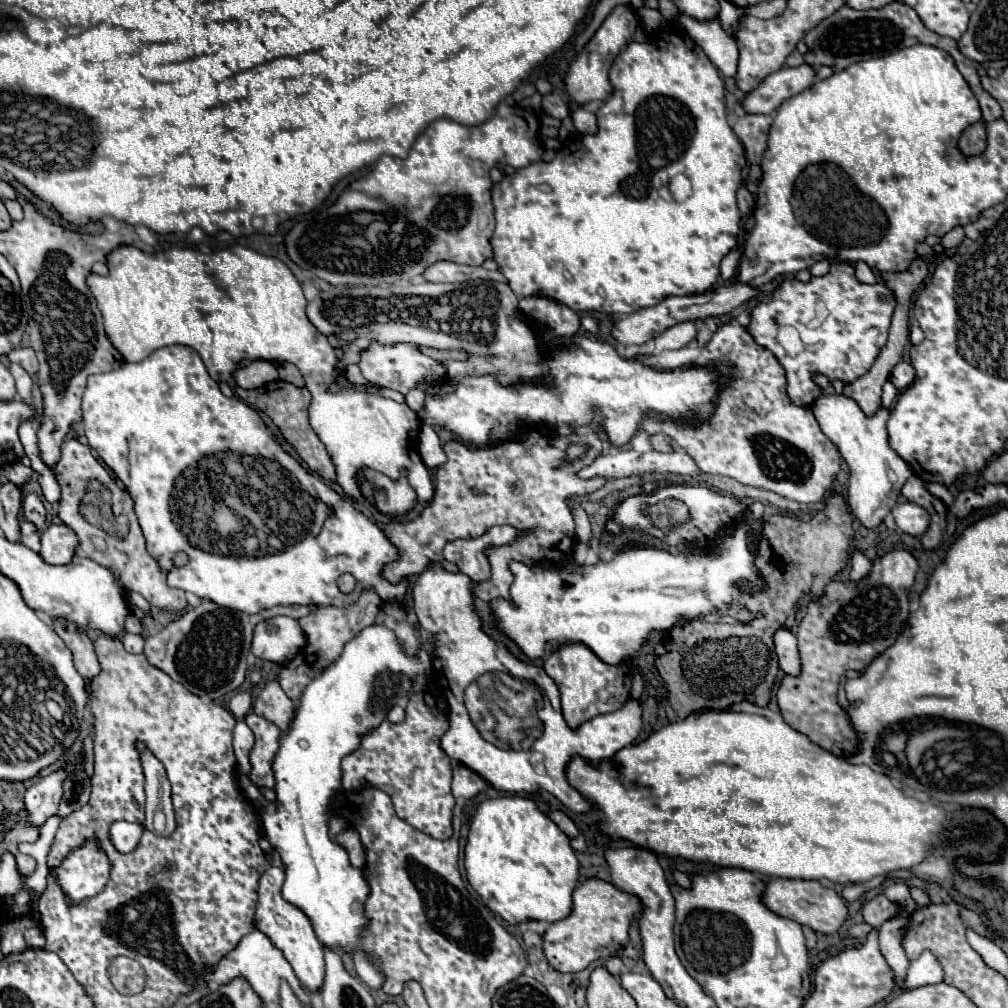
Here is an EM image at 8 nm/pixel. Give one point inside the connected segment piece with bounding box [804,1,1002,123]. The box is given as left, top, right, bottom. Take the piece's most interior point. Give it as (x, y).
(847, 36)

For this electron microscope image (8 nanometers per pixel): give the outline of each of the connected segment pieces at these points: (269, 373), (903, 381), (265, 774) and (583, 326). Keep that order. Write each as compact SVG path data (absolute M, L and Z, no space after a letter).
M252 361L234 373L234 383L242 389L256 389L276 379L278 379L278 371L268 361Z
M900 361L900 363L892 369L892 373L890 373L890 381L894 383L894 387L896 387L898 391L904 391L904 389L912 383L914 375L916 375L914 367L912 367L910 363L906 363L906 361Z
M248 713L246 715L246 725L252 729L256 743L250 751L250 781L256 787L270 787L272 789L272 755L276 755L276 743L280 739L280 729L258 717L256 713Z
M586 315L581 318L578 335L582 336L586 332L590 333L593 336L595 336L599 333L598 322L596 319L594 319L590 315Z

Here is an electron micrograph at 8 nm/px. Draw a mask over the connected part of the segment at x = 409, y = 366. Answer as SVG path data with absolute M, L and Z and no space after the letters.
M372 341L372 345L362 353L362 359L358 365L370 383L376 383L380 387L390 387L390 389L400 391L400 393L408 393L410 389L414 389L416 383L422 383L424 379L440 379L446 375L444 363L422 355L418 351L418 347L412 343L380 345L380 343Z

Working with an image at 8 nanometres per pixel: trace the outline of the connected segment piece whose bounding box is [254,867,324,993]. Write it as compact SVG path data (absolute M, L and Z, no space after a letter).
M268 867L264 875L260 877L258 887L258 907L254 925L258 931L262 931L276 949L282 951L284 959L292 965L298 981L302 987L306 987L312 993L320 993L324 983L324 949L320 941L316 939L316 933L308 921L308 917L294 905L282 899L282 883L284 883L284 871L282 867Z

